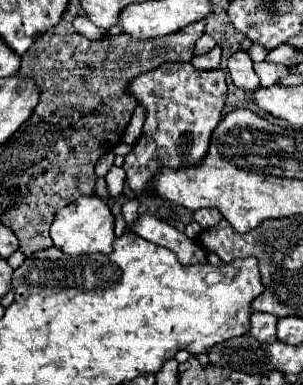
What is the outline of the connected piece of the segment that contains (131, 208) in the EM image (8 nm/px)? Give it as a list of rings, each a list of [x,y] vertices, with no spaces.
[[[135,197],[135,199],[127,199],[127,201],[123,203],[121,211],[123,211],[123,217],[125,217],[125,221],[127,221],[129,225],[133,225],[133,221],[139,217],[137,209],[139,209],[139,199],[137,199],[137,197]]]

